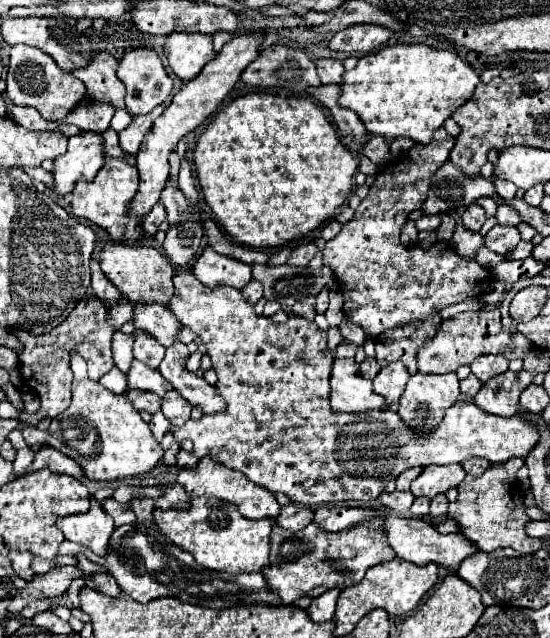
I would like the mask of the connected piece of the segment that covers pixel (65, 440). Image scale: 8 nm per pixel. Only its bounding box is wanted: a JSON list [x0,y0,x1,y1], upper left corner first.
[47,350,163,480]

